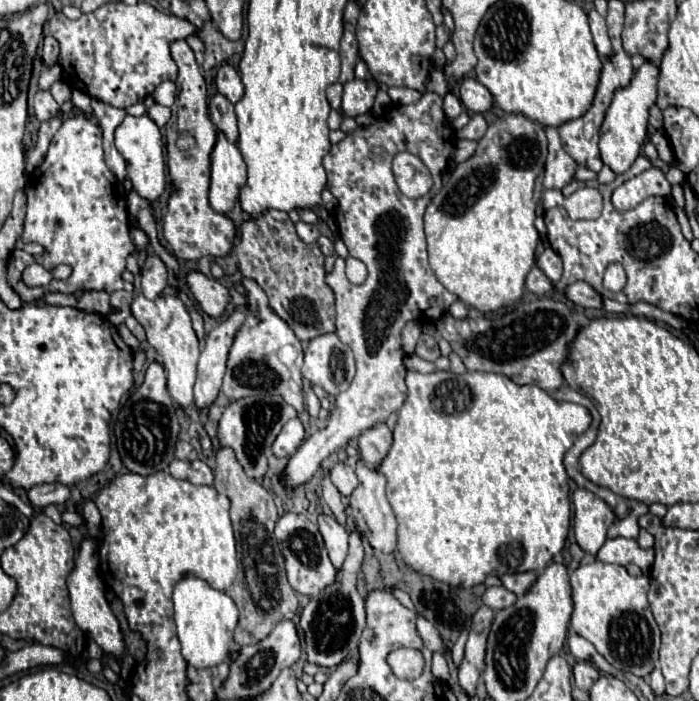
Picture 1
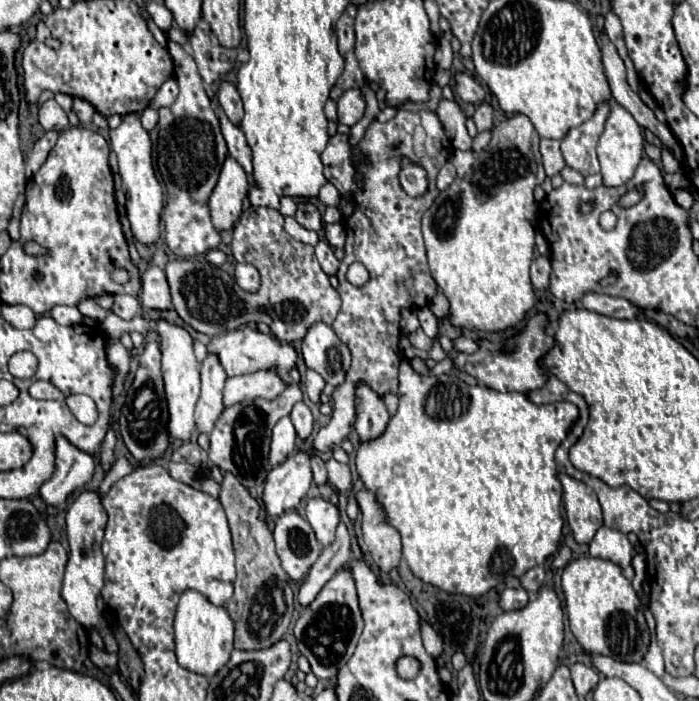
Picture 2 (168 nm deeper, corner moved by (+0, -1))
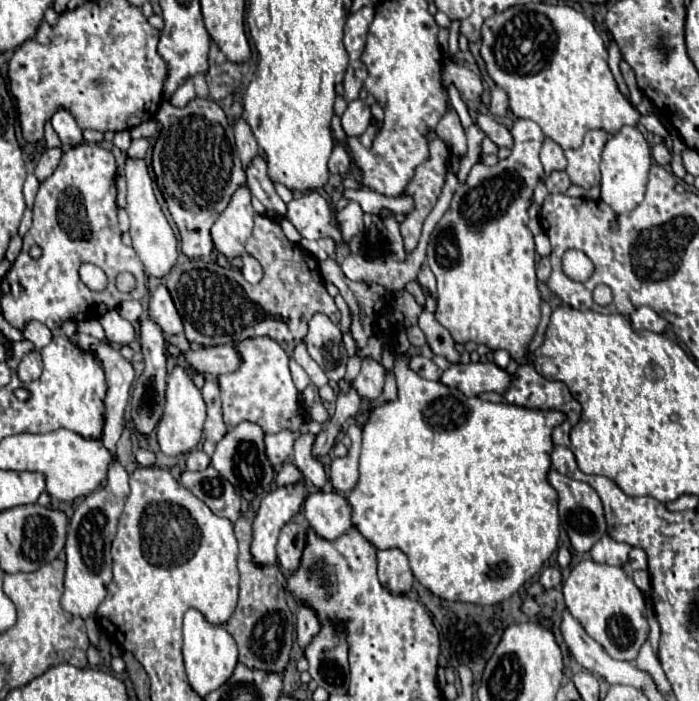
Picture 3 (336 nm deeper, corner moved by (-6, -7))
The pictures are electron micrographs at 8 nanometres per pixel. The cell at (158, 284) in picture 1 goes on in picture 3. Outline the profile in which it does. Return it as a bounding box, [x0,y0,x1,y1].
[149,284,183,334]

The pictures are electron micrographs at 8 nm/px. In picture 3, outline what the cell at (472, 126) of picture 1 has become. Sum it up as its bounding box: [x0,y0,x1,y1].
[489,86,509,116]

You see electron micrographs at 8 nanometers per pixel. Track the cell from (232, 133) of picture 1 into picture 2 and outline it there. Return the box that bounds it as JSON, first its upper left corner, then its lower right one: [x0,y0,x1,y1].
[219,116,251,174]

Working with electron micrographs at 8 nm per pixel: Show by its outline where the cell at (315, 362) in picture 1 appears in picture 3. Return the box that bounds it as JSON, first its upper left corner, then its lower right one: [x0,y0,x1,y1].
[305,312,349,382]

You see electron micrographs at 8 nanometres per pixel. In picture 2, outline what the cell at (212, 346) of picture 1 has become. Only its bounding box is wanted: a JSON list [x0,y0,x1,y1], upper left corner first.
[195,354,225,432]

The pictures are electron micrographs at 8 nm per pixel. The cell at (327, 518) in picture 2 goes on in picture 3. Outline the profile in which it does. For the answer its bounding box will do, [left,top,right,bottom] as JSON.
[305,492,351,540]

